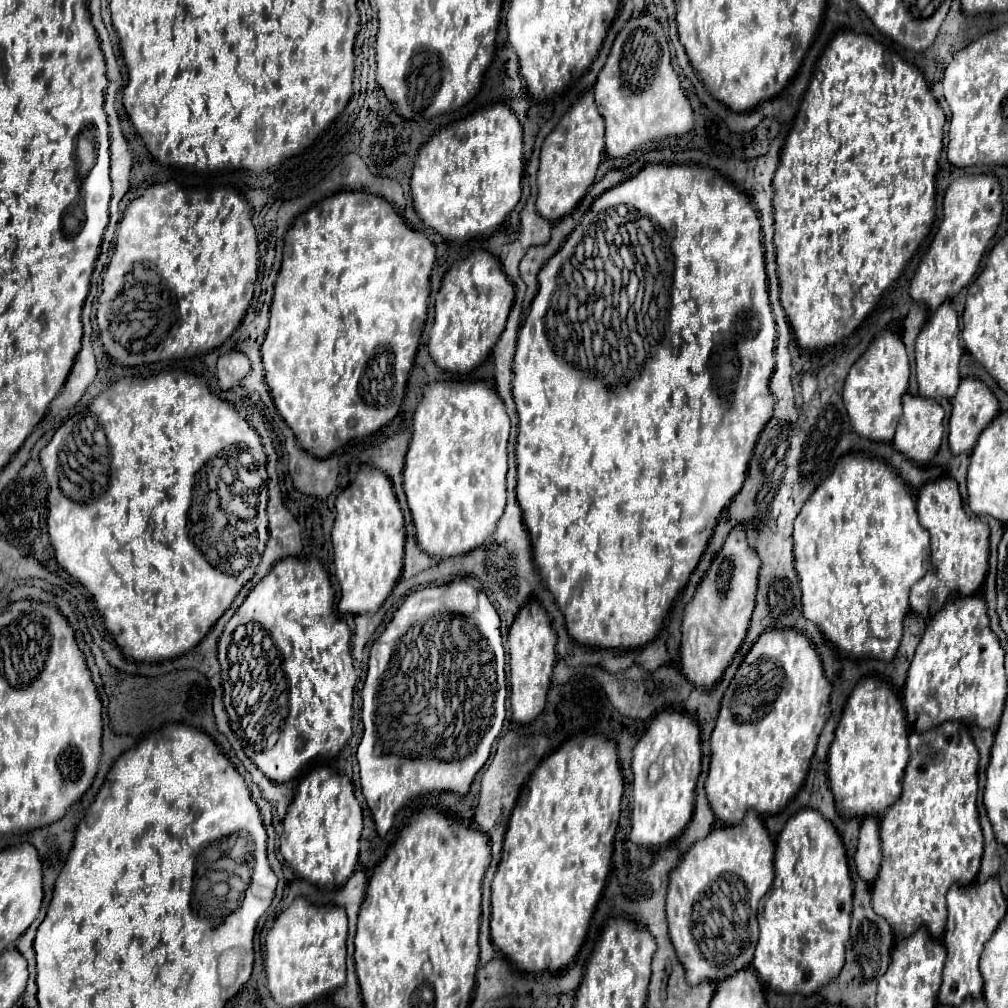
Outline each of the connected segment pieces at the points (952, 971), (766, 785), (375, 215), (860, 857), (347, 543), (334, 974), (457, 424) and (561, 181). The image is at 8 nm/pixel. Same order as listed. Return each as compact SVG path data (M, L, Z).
M989 877L983 883L973 881L969 885L951 885L947 893L947 909L949 909L949 919L943 935L947 947L947 961L943 969L943 983L939 989L939 1003L957 1007L965 997L969 995L981 997L983 993L979 957L983 945L987 943L993 929L999 925L999 921L1007 911L1007 899L1001 891L999 877Z
M767 629L757 641L755 645L749 649L749 653L743 657L723 701L721 701L721 709L719 709L719 717L717 717L717 723L715 723L715 729L711 733L711 763L709 763L709 777L705 781L705 791L707 791L707 797L711 797L711 809L713 813L717 815L717 819L725 825L737 825L745 811L747 809L755 809L757 813L761 815L775 815L779 813L793 797L795 793L799 791L799 787L803 785L805 781L805 775L809 771L809 763L811 763L811 757L815 753L815 745L817 745L817 737L829 717L829 693L831 693L831 683L825 679L825 673L823 673L823 663L821 663L821 657L815 649L815 645L811 645L811 639L805 637L803 633L795 631L795 629Z
M339 191L331 197L325 197L321 203L311 207L309 211L301 213L291 229L285 235L285 253L283 265L279 271L279 277L275 281L275 293L271 301L271 317L269 317L269 329L265 335L265 341L261 345L261 357L265 367L265 381L273 395L275 407L285 419L285 423L291 427L291 431L297 435L303 449L317 457L331 455L337 447L345 445L349 439L355 437L367 437L375 431L379 431L383 425L387 425L399 411L399 405L403 401L405 383L409 369L413 365L413 357L421 339L421 331L427 319L427 299L429 299L429 275L435 265L435 245L427 239L425 233L419 233L411 229L405 219L397 213L397 209L383 197L377 197L367 191Z
M863 817L861 821L861 835L855 853L855 863L859 875L867 883L873 883L881 865L881 837L877 817Z
M359 465L357 477L347 485L343 493L339 493L335 501L335 525L331 531L333 541L333 559L335 559L335 579L341 589L339 613L375 613L381 603L389 597L393 585L397 583L403 569L403 545L405 545L405 525L403 513L393 493L393 485L389 477L385 477L379 469L369 465Z
M307 897L295 901L275 919L265 937L265 973L273 999L283 1007L307 1005L315 997L345 983L347 915L343 907L313 905Z
M489 381L427 383L413 415L403 487L419 547L431 557L455 557L483 545L505 509L509 417Z
M585 91L575 99L555 129L547 135L537 171L537 211L543 213L547 221L559 221L563 215L571 213L587 193L595 179L597 167L605 157L603 131L603 117L597 111L593 91Z

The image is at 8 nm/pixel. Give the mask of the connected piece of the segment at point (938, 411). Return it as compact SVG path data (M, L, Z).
M905 393L903 395L903 415L899 419L895 439L893 439L895 449L915 463L927 463L929 459L933 459L933 455L937 453L941 445L941 437L943 437L943 415L945 413L935 399Z

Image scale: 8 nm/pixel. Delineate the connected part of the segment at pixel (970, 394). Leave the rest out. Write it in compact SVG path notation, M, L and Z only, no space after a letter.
M963 377L951 399L953 413L949 421L949 447L955 455L971 453L979 433L999 411L993 391L977 377Z

